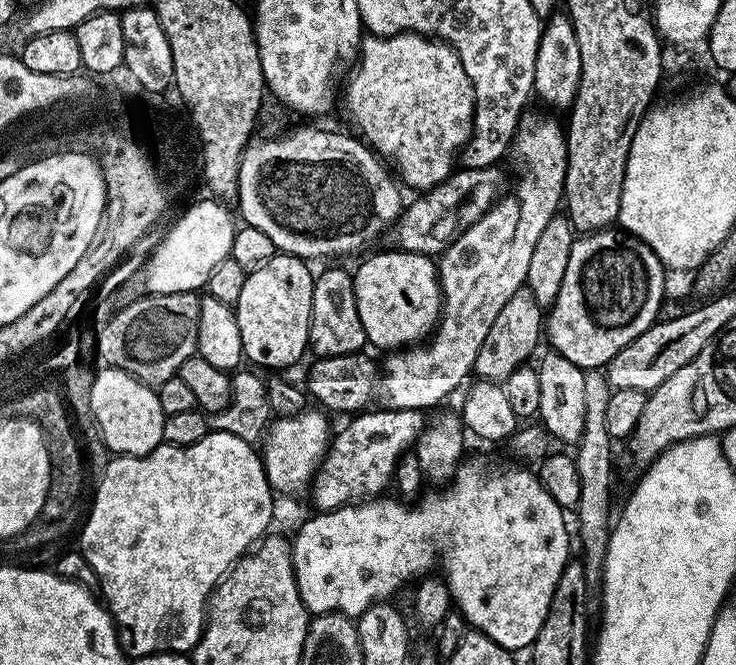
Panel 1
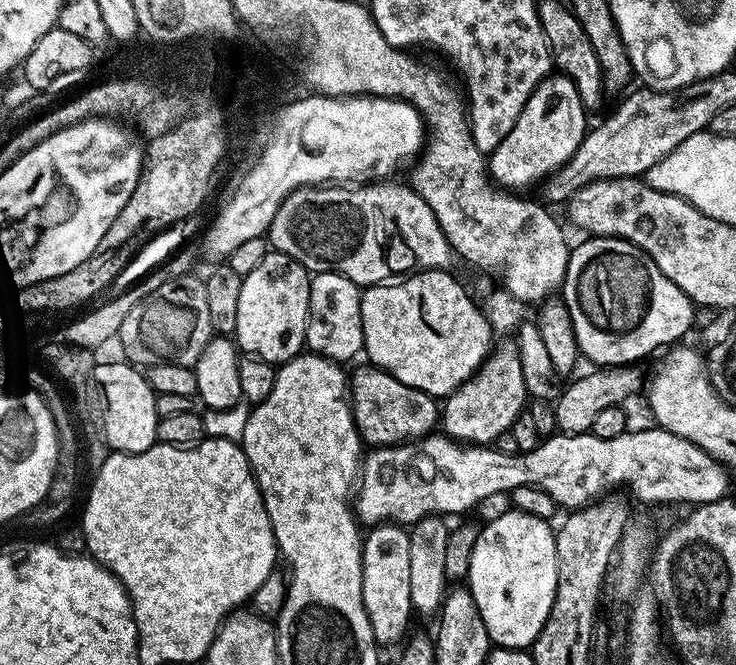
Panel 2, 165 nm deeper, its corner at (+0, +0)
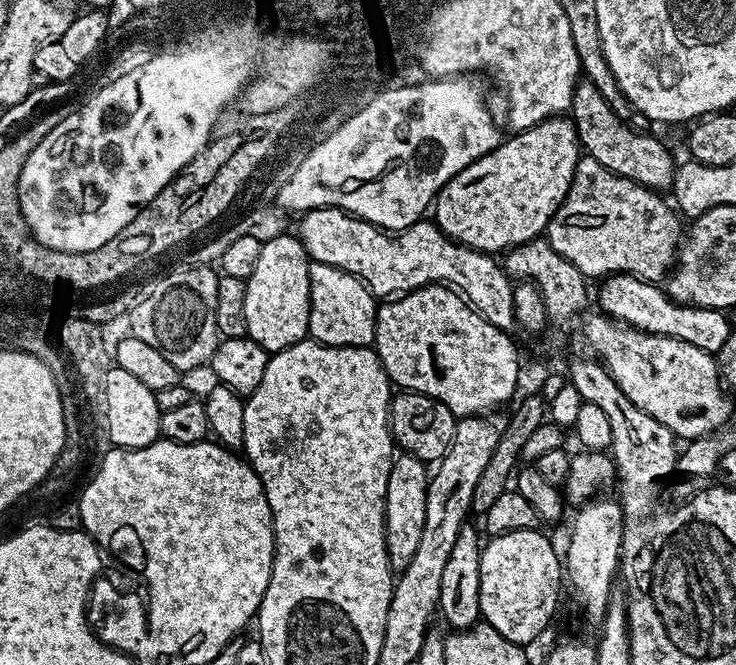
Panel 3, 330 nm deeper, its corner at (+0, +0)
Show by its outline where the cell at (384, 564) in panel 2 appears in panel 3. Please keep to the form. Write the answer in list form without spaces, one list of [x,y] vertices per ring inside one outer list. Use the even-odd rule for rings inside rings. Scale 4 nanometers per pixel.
[[[400,454],[393,459],[390,478],[386,482],[386,510],[384,511],[384,541],[388,561],[394,570],[403,570],[418,551],[426,522],[426,490],[430,472],[425,461],[416,456]]]

